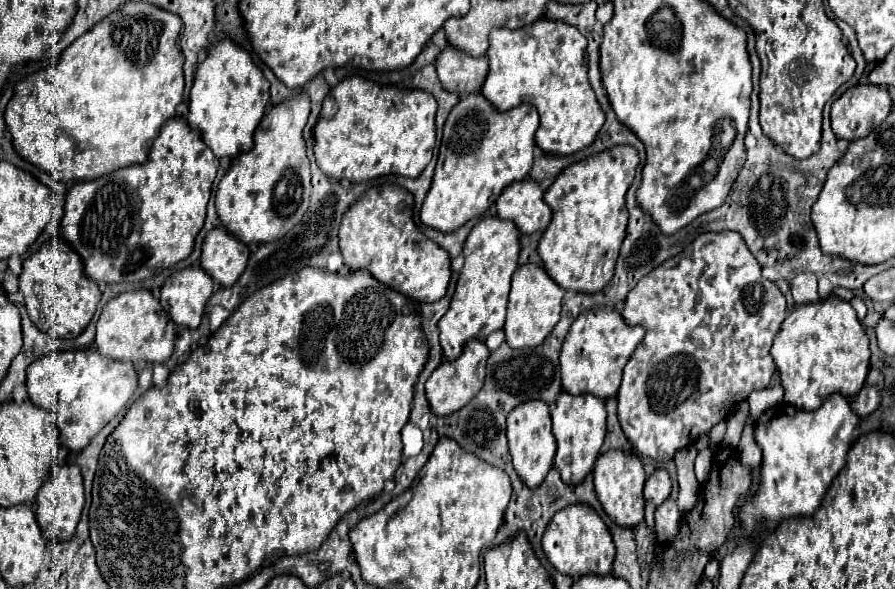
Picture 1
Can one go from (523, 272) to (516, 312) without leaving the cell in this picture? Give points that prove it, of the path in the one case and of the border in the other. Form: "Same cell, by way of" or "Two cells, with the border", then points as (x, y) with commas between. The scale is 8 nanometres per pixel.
Same cell, by way of (519, 310)

